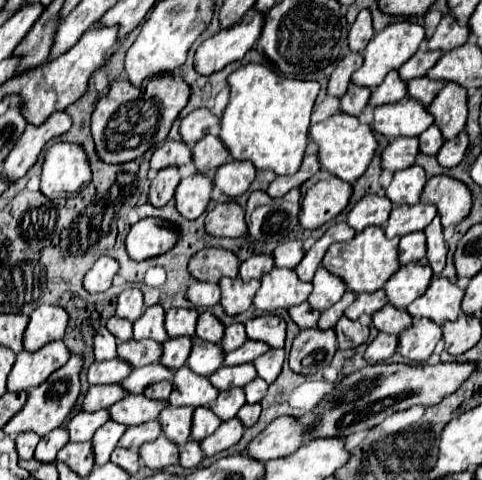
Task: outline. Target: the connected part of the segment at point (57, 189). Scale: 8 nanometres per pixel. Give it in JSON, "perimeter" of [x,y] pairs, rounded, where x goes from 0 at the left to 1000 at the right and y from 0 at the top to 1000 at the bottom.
{"perimeter":[[[114,296],[98,321],[85,363],[85,400],[102,413],[151,413],[189,379],[189,338],[168,300]]]}

